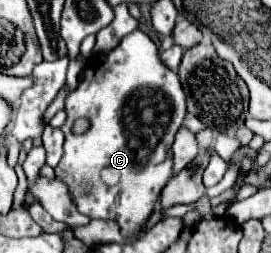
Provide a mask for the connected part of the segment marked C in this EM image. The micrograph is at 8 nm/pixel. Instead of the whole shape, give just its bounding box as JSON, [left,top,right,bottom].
[54,29,187,237]

